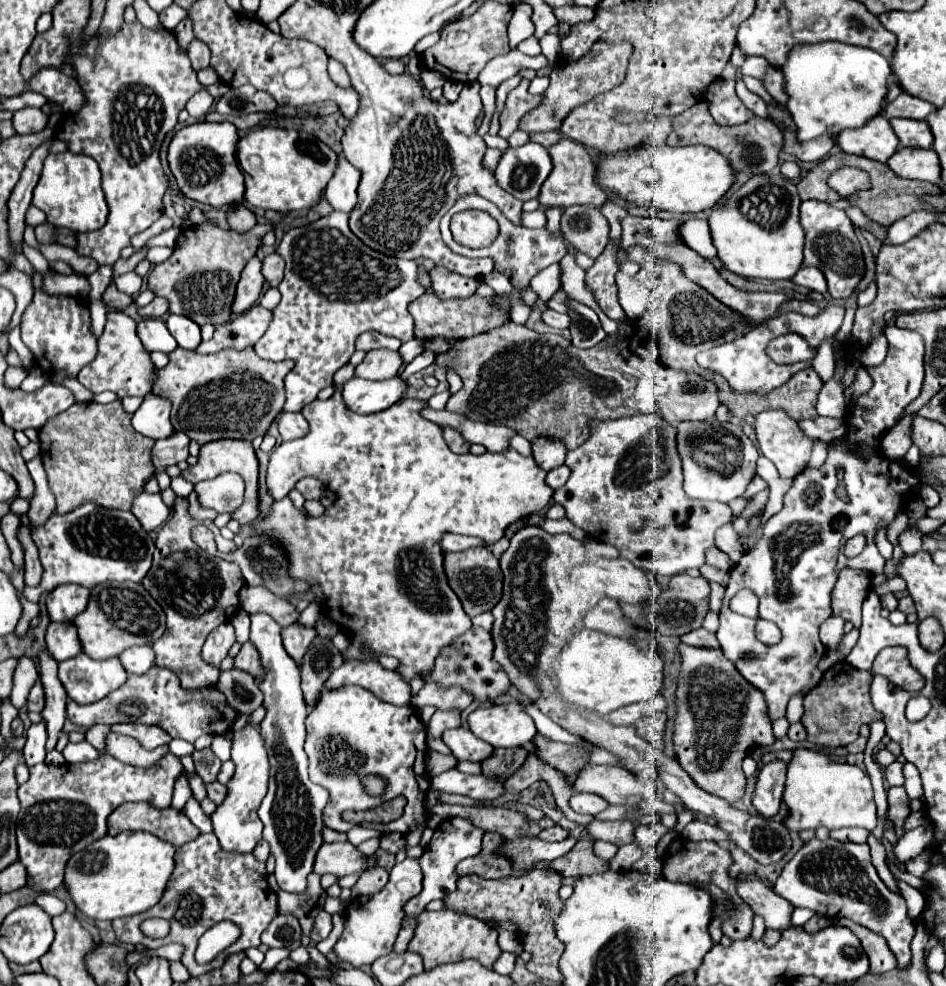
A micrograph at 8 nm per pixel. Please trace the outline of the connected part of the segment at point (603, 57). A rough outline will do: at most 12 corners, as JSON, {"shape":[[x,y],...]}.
{"shape":[[596,42],[554,66],[518,130],[558,130],[572,108],[624,80],[632,46]]}

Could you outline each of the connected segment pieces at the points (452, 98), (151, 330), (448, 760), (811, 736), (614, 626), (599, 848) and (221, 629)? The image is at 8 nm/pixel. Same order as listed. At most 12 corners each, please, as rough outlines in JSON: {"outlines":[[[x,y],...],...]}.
{"outlines":[[[446,80],[444,98],[456,102],[464,84]],[[142,318],[138,338],[148,352],[172,352],[178,344],[164,320]],[[428,752],[428,774],[442,774],[456,766],[456,758]],[[838,662],[804,698],[808,742],[848,746],[880,718],[872,674]],[[602,598],[584,616],[584,626],[632,638],[616,600]],[[594,842],[598,858],[610,860],[618,846],[610,842]],[[224,622],[212,630],[202,658],[218,666],[236,642],[234,626]]]}

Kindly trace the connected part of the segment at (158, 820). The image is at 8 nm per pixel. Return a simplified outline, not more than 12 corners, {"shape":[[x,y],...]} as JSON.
{"shape":[[126,802],[108,818],[108,834],[156,834],[182,846],[200,830],[178,810]]}

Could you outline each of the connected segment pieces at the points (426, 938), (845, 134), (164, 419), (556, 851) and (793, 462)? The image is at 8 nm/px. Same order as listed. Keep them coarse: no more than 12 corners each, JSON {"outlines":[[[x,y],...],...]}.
{"outlines":[[[424,910],[408,950],[426,970],[468,958],[492,968],[498,932],[452,910]],[[872,118],[860,130],[842,130],[846,154],[886,162],[898,138],[888,120]],[[148,394],[132,422],[154,440],[174,434],[170,402]],[[522,838],[506,854],[518,862],[518,876],[540,860],[554,860],[576,844],[576,838],[544,842]],[[784,410],[756,414],[762,454],[780,478],[800,474],[818,440]]]}

